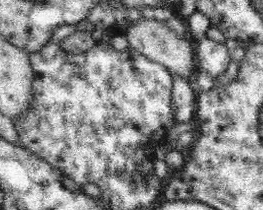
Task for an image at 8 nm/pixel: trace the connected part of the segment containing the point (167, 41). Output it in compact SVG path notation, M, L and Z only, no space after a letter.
M141 18L124 35L129 47L139 51L147 60L169 69L173 78L188 79L195 70L191 42L179 38L165 22Z

